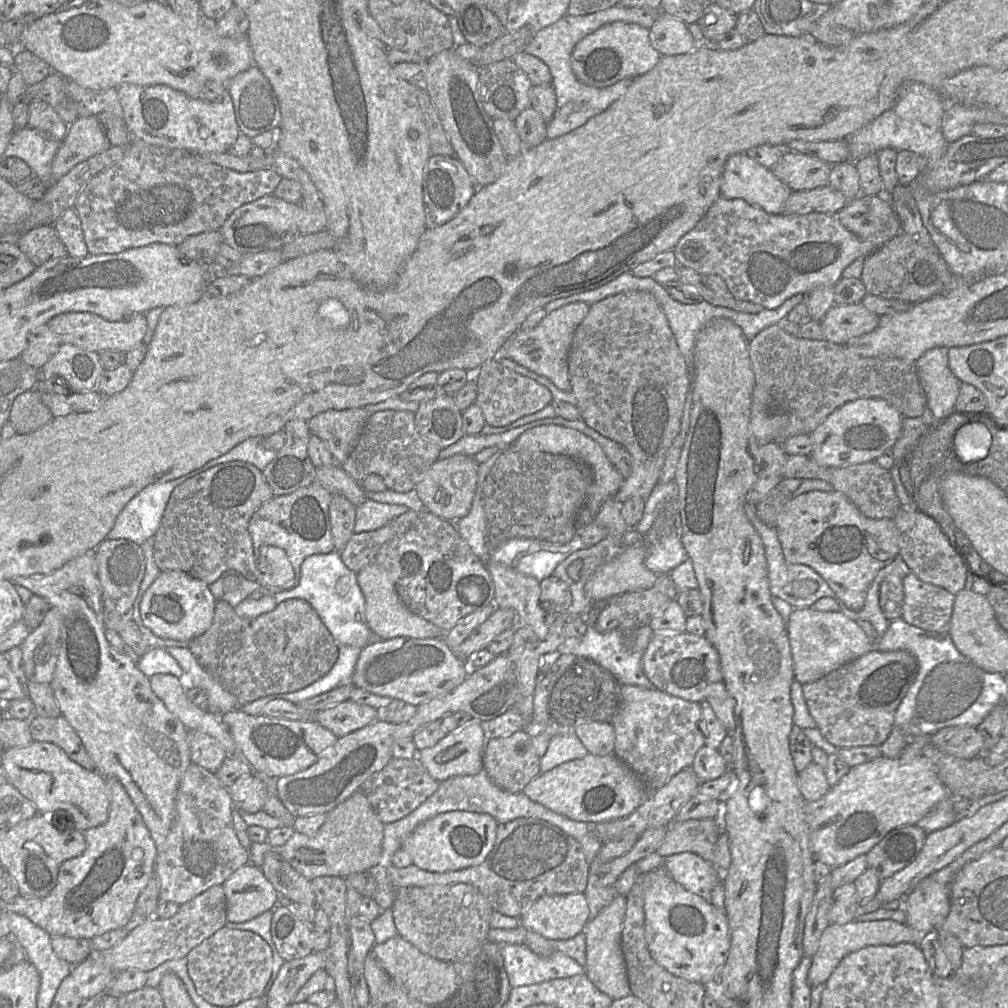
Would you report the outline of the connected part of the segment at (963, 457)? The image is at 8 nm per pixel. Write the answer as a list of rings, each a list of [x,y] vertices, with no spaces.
[[[974,420],[958,429],[953,449],[960,461],[969,463],[986,457],[991,444],[989,428],[983,422]]]

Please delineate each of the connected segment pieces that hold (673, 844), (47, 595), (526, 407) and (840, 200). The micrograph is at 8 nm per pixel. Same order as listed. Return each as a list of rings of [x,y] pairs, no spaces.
[[[691,819],[671,822],[666,828],[665,839],[656,850],[660,856],[691,852],[713,864],[720,833],[716,820]]]
[[[88,550],[50,574],[16,577],[11,581],[43,597],[51,607],[58,610],[61,616],[59,652],[50,686],[61,715],[81,739],[95,764],[95,771],[121,782],[141,814],[158,853],[163,849],[174,820],[180,781],[192,763],[186,738],[187,729],[156,696],[151,689],[150,679],[137,668],[135,661],[119,653],[107,641],[95,550]]]
[[[497,358],[482,364],[473,375],[473,379],[477,386],[476,404],[483,413],[485,423],[493,427],[509,425],[521,417],[542,410],[553,401],[548,388],[507,369]]]
[[[829,185],[812,190],[793,191],[785,203],[784,214],[805,215],[812,212],[836,214],[848,202],[842,192]]]

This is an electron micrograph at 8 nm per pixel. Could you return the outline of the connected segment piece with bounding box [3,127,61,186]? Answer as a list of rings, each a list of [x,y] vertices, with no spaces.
[[[25,127],[15,130],[3,157],[18,157],[25,161],[42,182],[51,185],[52,161],[61,142],[51,139],[39,130]]]

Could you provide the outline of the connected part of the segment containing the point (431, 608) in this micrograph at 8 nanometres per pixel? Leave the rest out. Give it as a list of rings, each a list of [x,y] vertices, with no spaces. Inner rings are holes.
[[[408,510],[379,529],[354,533],[340,552],[340,557],[356,573],[371,564],[383,567],[391,576],[403,604],[414,614],[436,625],[443,633],[451,630],[468,614],[494,603],[494,584],[486,565],[475,555],[453,522],[428,510]]]

